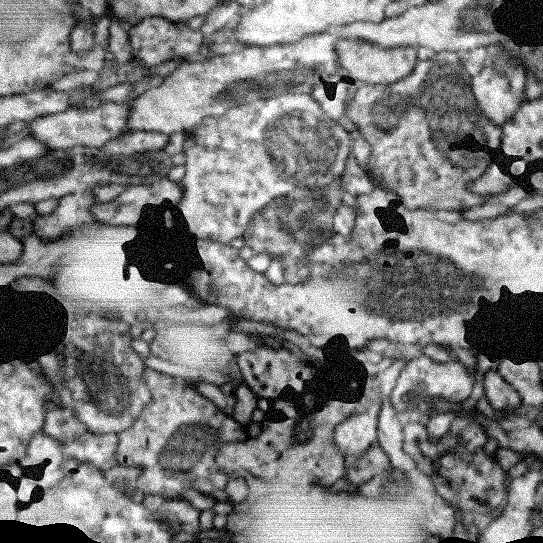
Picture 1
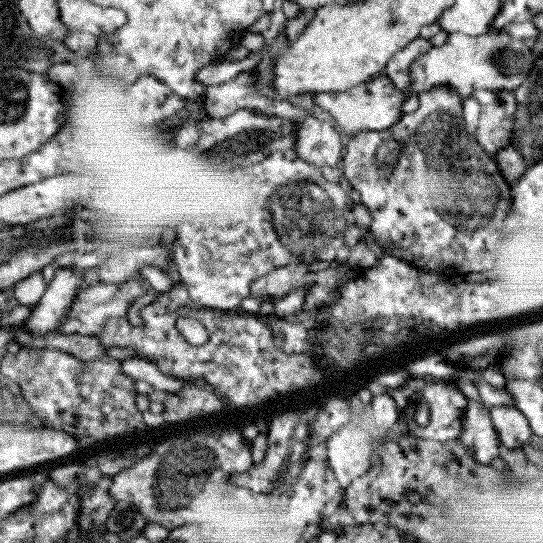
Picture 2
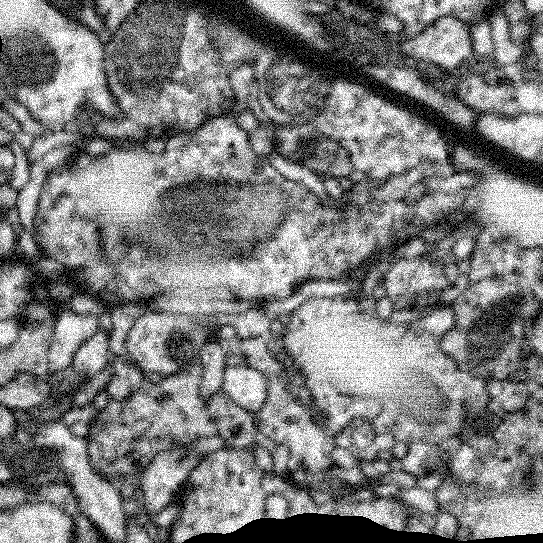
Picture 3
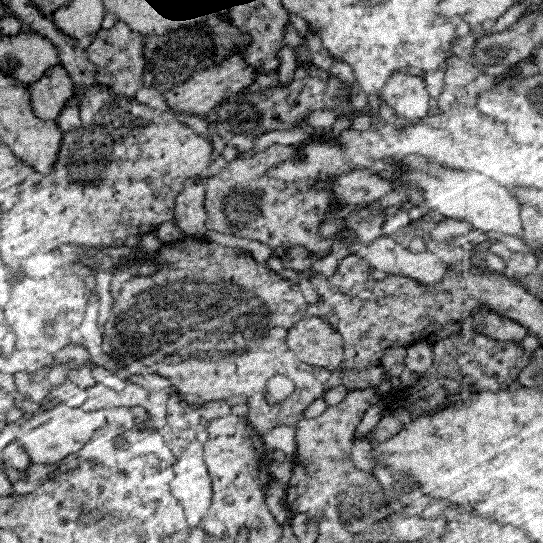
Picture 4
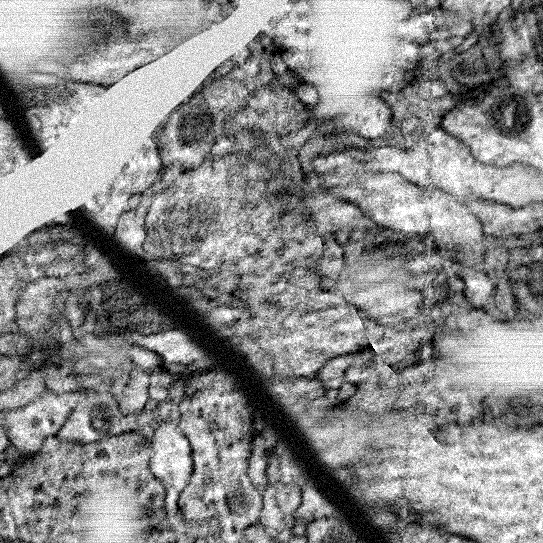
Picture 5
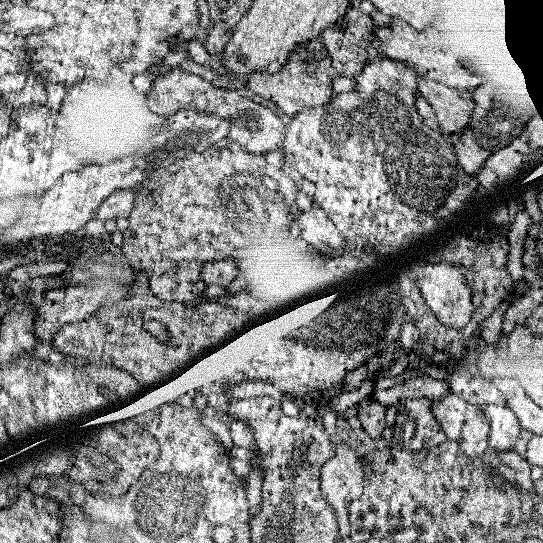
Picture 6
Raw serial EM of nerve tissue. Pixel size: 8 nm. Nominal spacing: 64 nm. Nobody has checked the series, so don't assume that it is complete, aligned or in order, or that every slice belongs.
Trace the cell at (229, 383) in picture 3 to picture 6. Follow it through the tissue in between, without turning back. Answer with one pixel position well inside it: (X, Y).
(342, 480)

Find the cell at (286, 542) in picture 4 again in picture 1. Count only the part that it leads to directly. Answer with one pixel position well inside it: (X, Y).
(175, 441)

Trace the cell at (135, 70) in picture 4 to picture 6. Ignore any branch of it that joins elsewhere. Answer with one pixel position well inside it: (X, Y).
(349, 43)

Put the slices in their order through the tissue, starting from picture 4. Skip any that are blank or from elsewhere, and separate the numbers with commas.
4, 5, 6, 2, 3, 1

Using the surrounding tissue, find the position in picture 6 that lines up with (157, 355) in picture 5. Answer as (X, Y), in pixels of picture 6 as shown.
(345, 375)

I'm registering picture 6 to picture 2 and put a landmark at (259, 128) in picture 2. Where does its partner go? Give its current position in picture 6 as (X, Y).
(203, 123)

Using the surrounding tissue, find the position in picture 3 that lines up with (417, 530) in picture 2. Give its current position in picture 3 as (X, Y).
(188, 459)

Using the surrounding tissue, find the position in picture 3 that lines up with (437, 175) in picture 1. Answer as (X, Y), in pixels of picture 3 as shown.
(168, 101)

